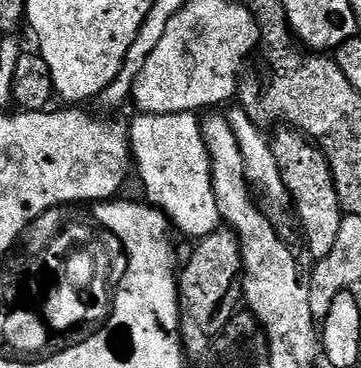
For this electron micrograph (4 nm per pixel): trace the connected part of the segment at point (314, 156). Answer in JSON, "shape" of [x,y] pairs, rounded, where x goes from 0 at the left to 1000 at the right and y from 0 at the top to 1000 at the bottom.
{"shape":[[[778,342],[756,364],[745,380],[745,405],[751,418],[762,418],[789,530],[803,546],[812,541],[823,598],[845,628],[845,663],[856,671],[870,709],[906,701],[928,663],[928,647],[936,644],[950,579],[911,443],[900,438],[900,416],[853,370],[837,370],[820,348]]]}

